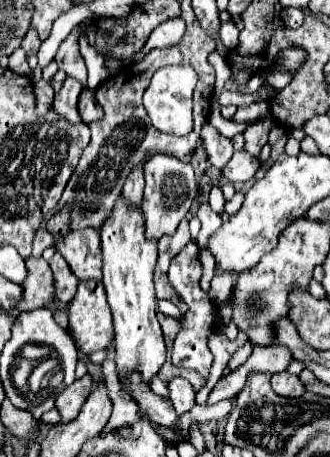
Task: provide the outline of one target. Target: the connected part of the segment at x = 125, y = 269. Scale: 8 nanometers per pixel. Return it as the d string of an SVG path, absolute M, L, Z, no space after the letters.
M120 195L116 199L116 205L108 217L108 221L104 221L104 225L100 227L100 239L102 239L102 263L104 263L104 289L108 295L108 305L112 307L112 317L114 317L114 329L116 329L116 369L122 375L122 387L124 387L124 377L128 371L136 369L142 379L148 383L162 367L164 359L166 359L166 345L162 339L162 331L156 319L156 297L154 297L154 285L152 285L152 273L156 267L156 245L158 241L152 241L148 237L144 237L144 213L142 213L142 205L134 205L130 203L124 195Z

